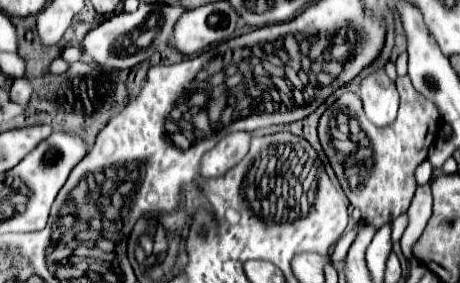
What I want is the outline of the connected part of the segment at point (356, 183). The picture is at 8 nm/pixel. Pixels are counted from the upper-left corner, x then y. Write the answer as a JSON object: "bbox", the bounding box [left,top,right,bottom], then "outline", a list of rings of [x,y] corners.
{"bbox":[317,76,441,230],"outline":[[[407,76],[397,78],[397,90],[401,94],[401,106],[391,126],[371,126],[363,114],[361,98],[355,92],[341,94],[319,118],[317,136],[333,166],[339,184],[343,186],[349,202],[361,210],[361,220],[379,230],[391,224],[397,216],[405,214],[415,194],[415,168],[427,158],[431,144],[435,144],[441,118],[433,102],[423,98]]]}

